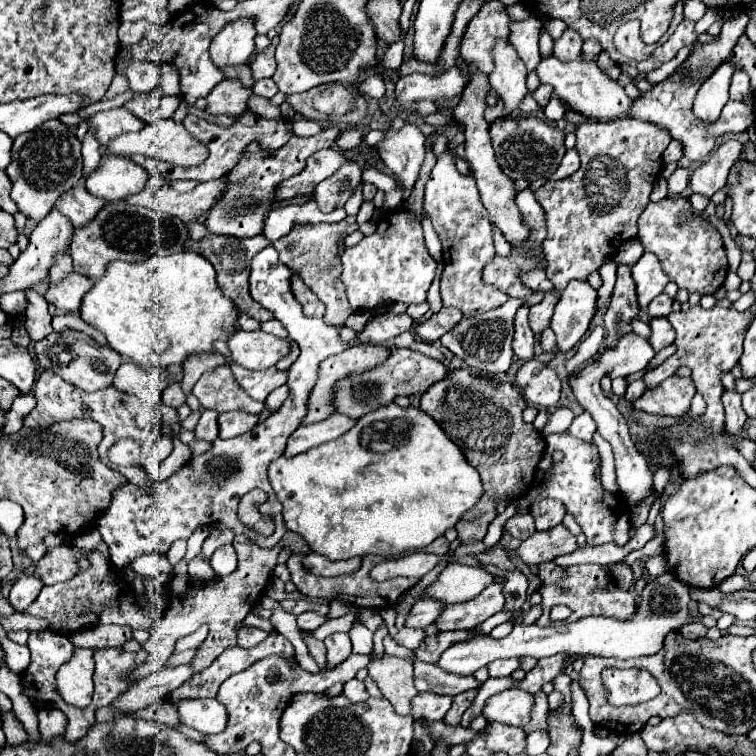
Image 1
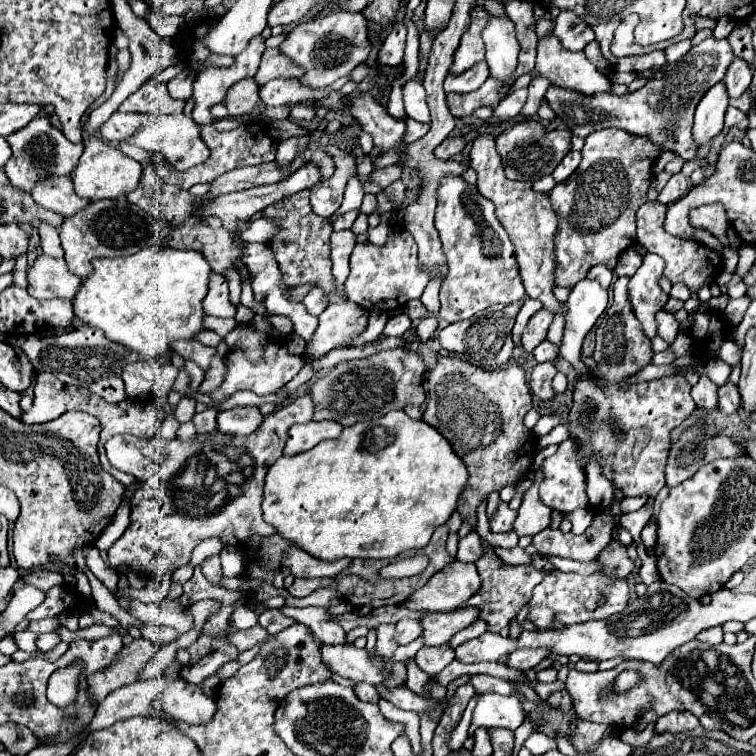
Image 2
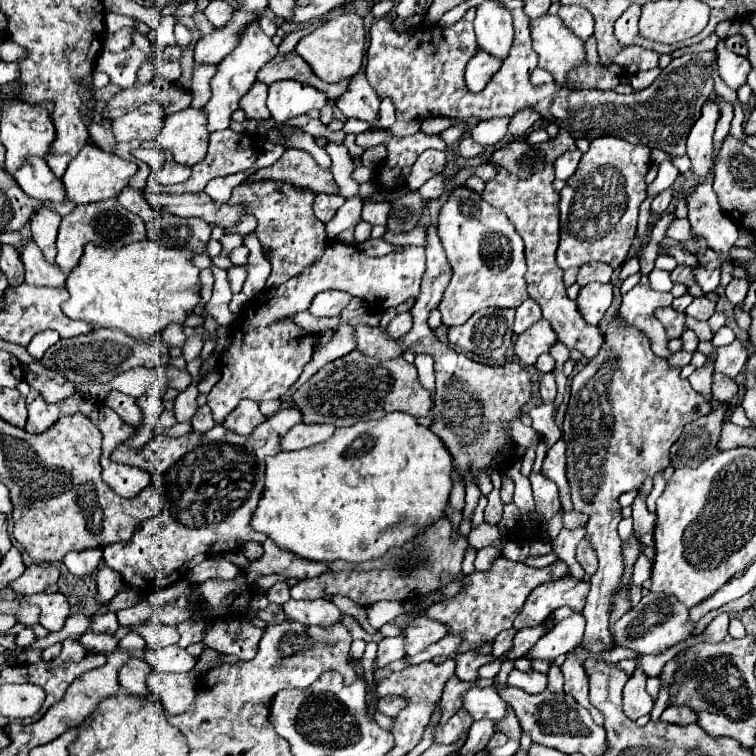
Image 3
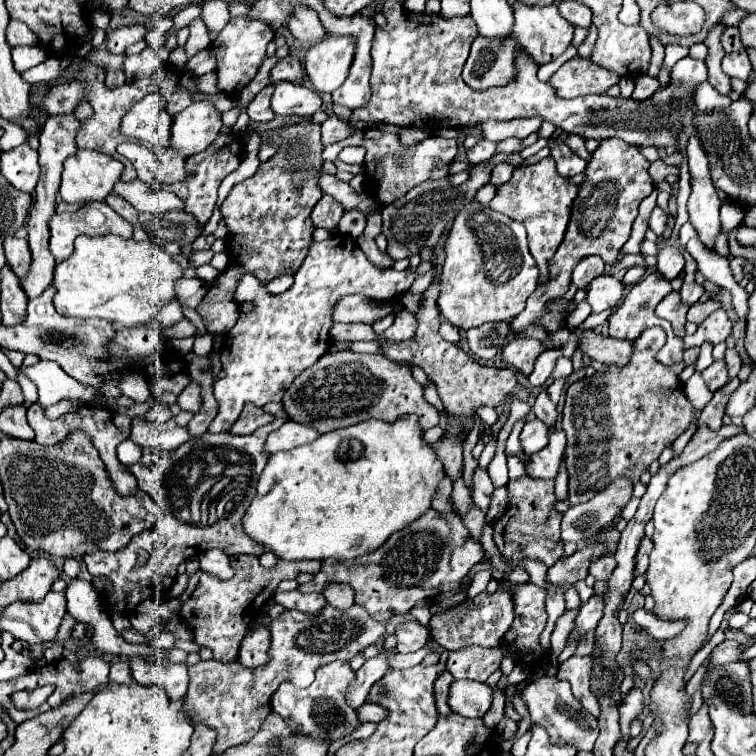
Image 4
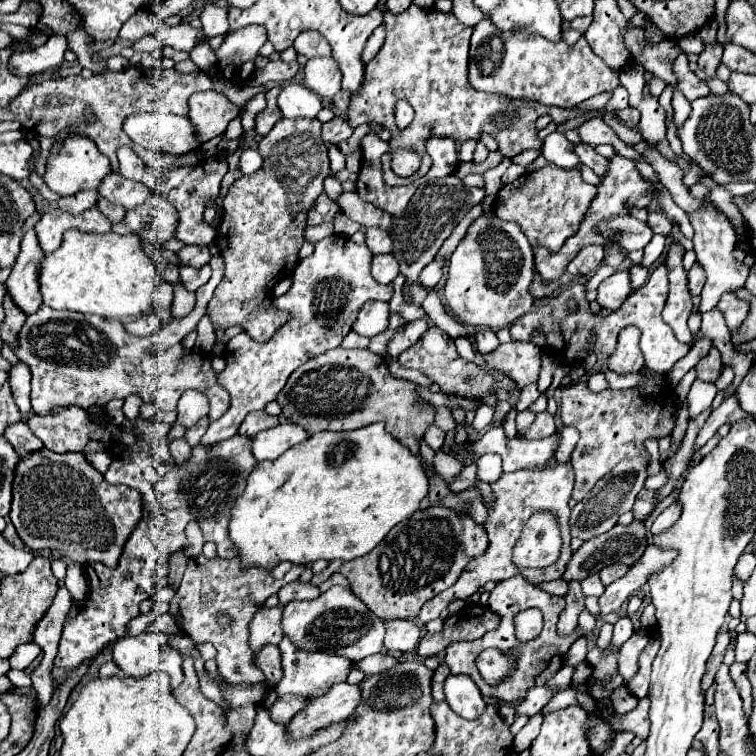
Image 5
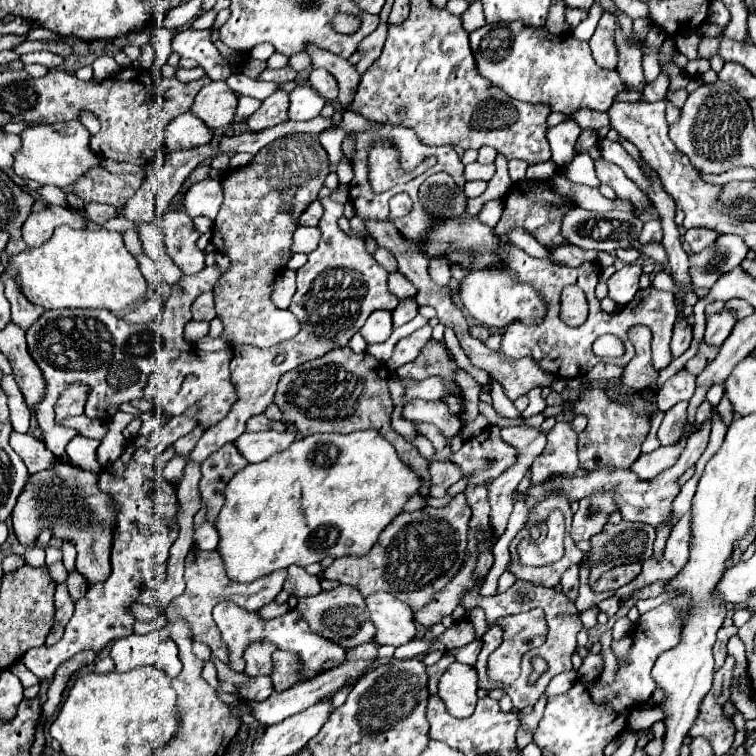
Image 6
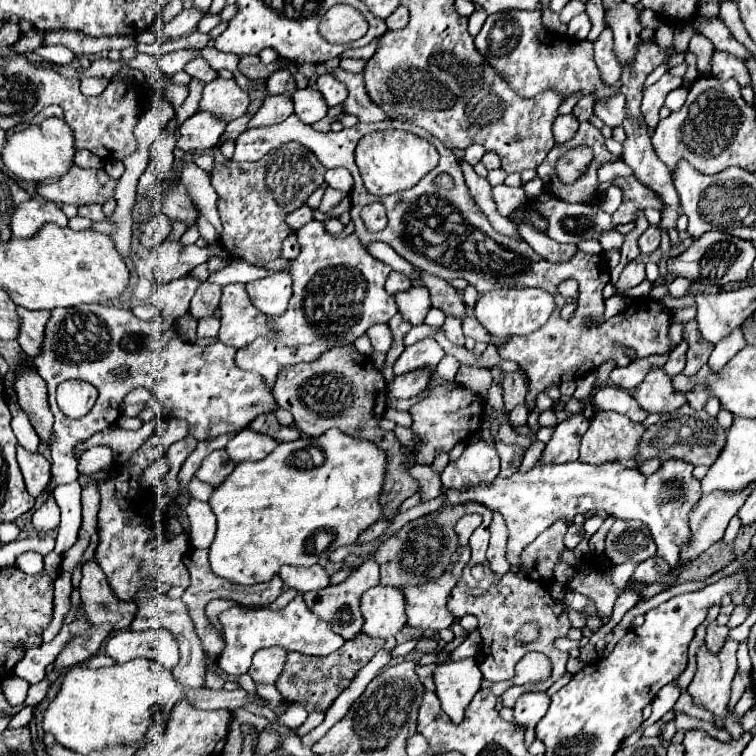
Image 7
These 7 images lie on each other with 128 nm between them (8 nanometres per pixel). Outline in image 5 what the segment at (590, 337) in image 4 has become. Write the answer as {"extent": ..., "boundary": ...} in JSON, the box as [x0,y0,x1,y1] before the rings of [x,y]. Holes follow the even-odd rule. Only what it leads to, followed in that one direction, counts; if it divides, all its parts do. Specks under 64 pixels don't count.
{"extent":[608,326,644,374],"boundary":[[[636,326],[624,328],[616,352],[608,358],[610,370],[614,370],[616,374],[640,372],[644,368],[644,356],[638,342],[640,342],[640,330]]]}

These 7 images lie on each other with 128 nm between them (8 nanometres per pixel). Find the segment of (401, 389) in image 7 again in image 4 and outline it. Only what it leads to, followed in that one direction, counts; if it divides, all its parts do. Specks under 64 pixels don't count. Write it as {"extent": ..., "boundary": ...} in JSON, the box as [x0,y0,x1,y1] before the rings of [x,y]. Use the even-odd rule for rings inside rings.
{"extent":[386,274,516,436],"boundary":[[[438,274],[432,282],[432,286],[424,292],[424,300],[422,300],[422,308],[416,314],[418,318],[418,330],[416,336],[412,340],[400,342],[400,344],[388,344],[386,356],[390,360],[396,362],[408,362],[410,366],[420,366],[428,378],[436,384],[436,390],[446,406],[446,410],[452,414],[448,418],[448,434],[446,436],[456,436],[460,432],[464,432],[464,428],[472,428],[474,426],[474,416],[476,416],[476,408],[478,406],[500,406],[512,392],[512,388],[516,386],[516,374],[510,368],[488,368],[488,366],[480,366],[478,362],[474,362],[462,348],[458,348],[456,344],[446,342],[440,334],[440,312],[436,308],[436,298],[438,298]]]}

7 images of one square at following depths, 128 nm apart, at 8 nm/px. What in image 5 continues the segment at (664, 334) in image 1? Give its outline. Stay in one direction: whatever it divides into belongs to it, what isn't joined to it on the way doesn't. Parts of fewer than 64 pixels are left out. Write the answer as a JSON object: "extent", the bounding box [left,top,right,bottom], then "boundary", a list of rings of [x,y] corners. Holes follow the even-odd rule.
{"extent":[662,244,692,344],"boundary":[[[670,244],[666,252],[666,262],[664,266],[668,268],[668,280],[670,280],[670,294],[668,302],[664,306],[662,318],[668,322],[668,326],[674,330],[676,338],[684,344],[692,342],[692,332],[688,330],[688,316],[692,312],[692,296],[688,292],[688,274],[682,266],[682,256],[684,256],[684,246],[680,244]]]}

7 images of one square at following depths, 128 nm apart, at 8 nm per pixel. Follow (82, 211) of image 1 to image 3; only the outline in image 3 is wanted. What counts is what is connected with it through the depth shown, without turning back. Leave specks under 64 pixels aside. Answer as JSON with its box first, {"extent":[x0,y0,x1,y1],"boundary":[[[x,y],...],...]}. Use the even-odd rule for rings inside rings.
{"extent":[12,156,66,202],"boundary":[[[30,156],[24,162],[24,168],[16,170],[12,174],[16,184],[32,198],[36,200],[50,200],[50,202],[62,202],[66,200],[66,192],[62,182],[52,174],[44,158],[40,156]]]}

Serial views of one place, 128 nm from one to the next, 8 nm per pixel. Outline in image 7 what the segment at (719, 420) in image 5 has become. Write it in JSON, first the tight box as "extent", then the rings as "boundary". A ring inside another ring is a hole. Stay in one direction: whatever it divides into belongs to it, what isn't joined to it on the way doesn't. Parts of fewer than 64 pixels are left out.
{"extent":[440,460,702,568],"boundary":[[[668,460],[668,462],[664,462],[654,474],[650,474],[650,476],[644,476],[644,474],[640,474],[640,470],[638,468],[624,468],[622,464],[610,464],[610,462],[606,462],[606,464],[602,464],[602,466],[590,466],[590,464],[582,464],[582,462],[568,462],[568,464],[540,464],[540,462],[536,462],[536,466],[532,468],[532,470],[528,470],[528,472],[516,472],[516,474],[512,474],[510,478],[496,478],[492,484],[482,484],[482,486],[472,486],[472,488],[466,488],[466,490],[442,490],[442,496],[444,496],[444,504],[440,506],[440,510],[442,508],[446,508],[446,506],[458,506],[458,504],[466,504],[466,502],[478,502],[478,504],[482,504],[482,506],[486,506],[486,508],[490,508],[492,512],[498,512],[498,514],[502,514],[502,518],[504,518],[504,522],[506,522],[506,528],[508,528],[508,546],[506,546],[506,558],[508,558],[508,562],[512,564],[512,566],[520,566],[520,554],[522,554],[522,550],[532,542],[532,540],[536,540],[536,536],[540,534],[540,532],[544,532],[544,530],[548,530],[554,522],[558,522],[558,520],[564,520],[566,524],[572,524],[572,520],[574,520],[574,516],[576,514],[584,514],[584,512],[590,512],[590,510],[604,510],[604,512],[608,512],[608,514],[614,514],[616,518],[622,518],[622,520],[642,520],[648,528],[650,528],[650,532],[652,532],[652,538],[654,538],[654,542],[656,542],[656,546],[658,546],[658,556],[660,558],[664,558],[668,564],[670,564],[670,568],[676,568],[676,564],[680,564],[680,548],[684,546],[684,544],[688,544],[688,540],[692,540],[692,532],[690,532],[690,528],[688,528],[688,512],[692,512],[692,504],[696,504],[696,500],[700,500],[700,496],[702,496],[702,492],[700,492],[700,482],[696,480],[696,478],[692,478],[692,470],[694,470],[694,466],[692,464],[688,464],[688,462],[684,462],[684,460]]]}

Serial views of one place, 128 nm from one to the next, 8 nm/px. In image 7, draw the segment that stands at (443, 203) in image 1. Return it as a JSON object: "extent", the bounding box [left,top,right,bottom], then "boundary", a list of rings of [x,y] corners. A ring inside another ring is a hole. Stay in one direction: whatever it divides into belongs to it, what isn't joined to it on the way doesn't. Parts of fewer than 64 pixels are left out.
{"extent":[474,290,554,342],"boundary":[[[494,290],[478,294],[474,316],[486,328],[486,332],[494,336],[494,340],[506,342],[512,336],[524,336],[544,326],[552,310],[554,310],[554,298],[544,290]]]}

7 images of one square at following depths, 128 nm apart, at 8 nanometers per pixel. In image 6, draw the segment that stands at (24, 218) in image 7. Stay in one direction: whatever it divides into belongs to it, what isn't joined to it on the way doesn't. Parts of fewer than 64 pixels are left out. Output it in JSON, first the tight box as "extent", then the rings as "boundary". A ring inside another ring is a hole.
{"extent":[22,206,86,248],"boundary":[[[48,206],[40,212],[28,214],[26,222],[22,224],[22,240],[28,248],[42,246],[60,224],[68,224],[70,228],[86,228],[84,218],[76,210],[64,206]]]}

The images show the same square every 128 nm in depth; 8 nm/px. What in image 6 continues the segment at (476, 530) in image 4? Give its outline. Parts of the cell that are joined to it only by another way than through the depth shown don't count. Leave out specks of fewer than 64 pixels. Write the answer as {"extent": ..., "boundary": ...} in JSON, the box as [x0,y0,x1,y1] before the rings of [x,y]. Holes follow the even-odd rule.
{"extent":[274,346,430,496],"boundary":[[[348,346],[346,348],[336,348],[332,352],[328,352],[322,358],[310,360],[308,364],[302,364],[300,368],[294,368],[292,372],[286,372],[280,380],[278,380],[278,390],[274,396],[274,404],[282,410],[284,414],[284,422],[292,428],[296,428],[302,436],[310,436],[310,434],[322,434],[322,432],[342,432],[342,434],[350,434],[356,430],[364,430],[364,428],[374,428],[380,436],[384,436],[398,452],[400,460],[412,468],[420,478],[422,484],[418,488],[420,496],[428,496],[430,488],[428,488],[428,460],[422,458],[418,454],[418,450],[404,440],[402,436],[398,436],[392,428],[390,428],[390,414],[394,410],[392,406],[392,398],[388,392],[388,384],[386,384],[386,364],[376,360],[370,354],[356,354],[352,352]]]}

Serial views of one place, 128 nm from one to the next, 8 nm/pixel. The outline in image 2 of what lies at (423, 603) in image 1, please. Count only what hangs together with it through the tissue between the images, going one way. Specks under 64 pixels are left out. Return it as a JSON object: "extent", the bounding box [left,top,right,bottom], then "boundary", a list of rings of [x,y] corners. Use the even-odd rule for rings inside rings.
{"extent":[396,620,420,646],"boundary":[[[400,620],[400,624],[396,624],[396,642],[398,642],[398,646],[410,644],[418,636],[420,636],[420,622],[418,620]]]}

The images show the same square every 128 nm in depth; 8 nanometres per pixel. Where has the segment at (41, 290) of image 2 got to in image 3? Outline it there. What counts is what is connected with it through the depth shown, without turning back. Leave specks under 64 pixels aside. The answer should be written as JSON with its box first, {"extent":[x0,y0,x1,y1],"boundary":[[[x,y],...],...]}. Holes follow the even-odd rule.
{"extent":[18,242,66,286],"boundary":[[[26,242],[18,248],[20,252],[20,260],[24,262],[24,270],[26,270],[26,282],[34,284],[34,286],[64,286],[66,282],[66,274],[58,268],[52,266],[44,260],[40,248],[36,248],[34,242]]]}

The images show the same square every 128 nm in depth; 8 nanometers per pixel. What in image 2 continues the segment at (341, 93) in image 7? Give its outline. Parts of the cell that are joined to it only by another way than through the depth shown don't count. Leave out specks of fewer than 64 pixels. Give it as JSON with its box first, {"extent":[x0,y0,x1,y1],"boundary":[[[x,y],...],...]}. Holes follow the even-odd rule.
{"extent":[280,12,370,88],"boundary":[[[338,12],[338,14],[328,14],[324,18],[308,20],[304,24],[294,26],[288,32],[280,50],[306,70],[306,74],[300,78],[302,84],[312,88],[326,88],[338,78],[348,76],[358,64],[366,62],[370,54],[366,18],[362,14]]]}

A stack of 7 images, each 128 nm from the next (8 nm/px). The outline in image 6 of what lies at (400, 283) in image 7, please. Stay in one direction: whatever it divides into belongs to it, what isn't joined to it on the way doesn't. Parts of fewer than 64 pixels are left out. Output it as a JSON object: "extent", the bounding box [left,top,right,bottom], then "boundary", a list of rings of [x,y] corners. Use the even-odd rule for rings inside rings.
{"extent":[374,248,396,274],"boundary":[[[378,248],[378,250],[376,250],[376,254],[374,254],[374,258],[376,258],[376,262],[378,262],[380,266],[384,266],[390,274],[392,274],[392,272],[396,272],[396,258],[394,258],[388,250]]]}

